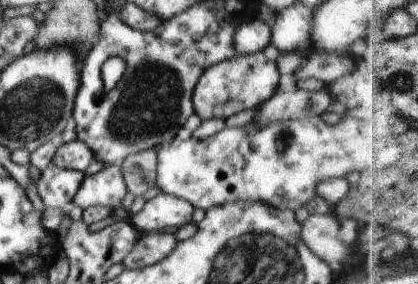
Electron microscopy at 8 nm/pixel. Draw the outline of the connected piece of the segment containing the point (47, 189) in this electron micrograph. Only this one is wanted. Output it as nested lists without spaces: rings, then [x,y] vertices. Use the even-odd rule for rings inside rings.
[[[51,162],[46,169],[41,171],[39,180],[36,180],[38,195],[41,197],[46,208],[66,210],[72,205],[72,200],[85,177],[86,174],[84,172],[62,169]]]

